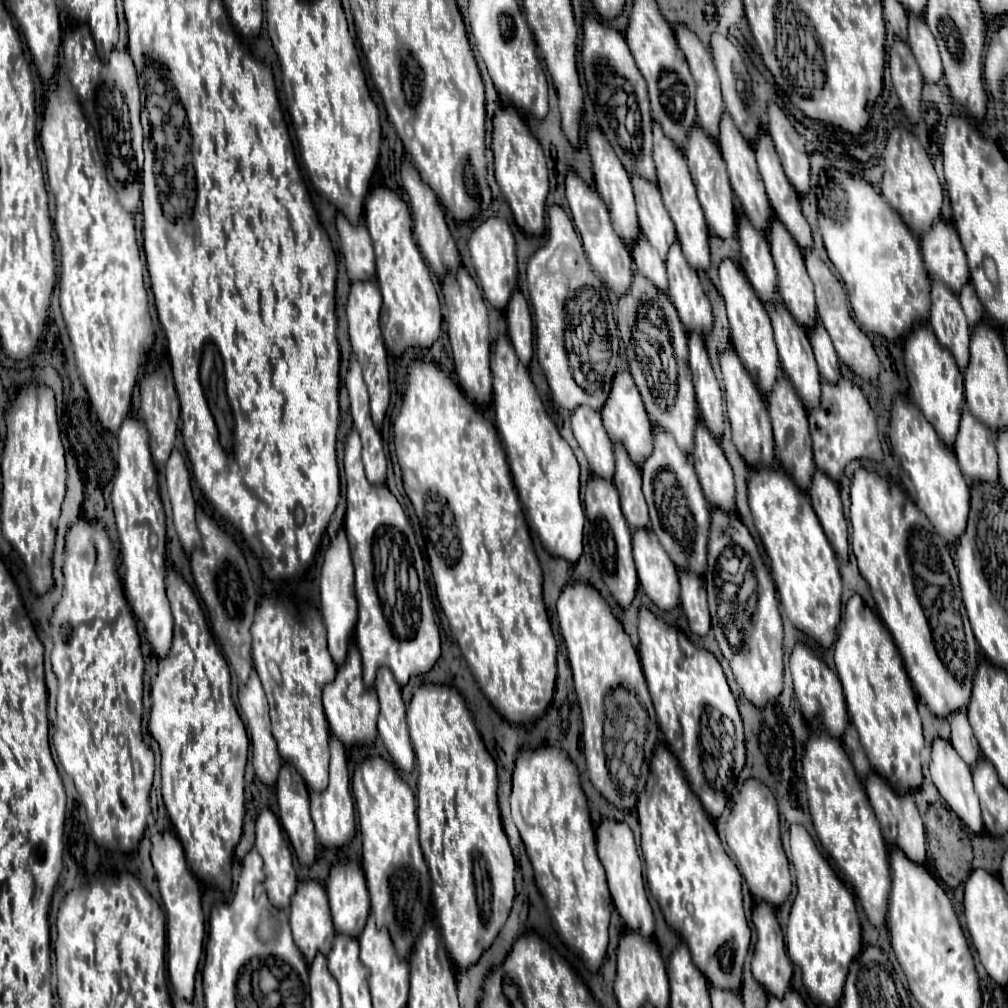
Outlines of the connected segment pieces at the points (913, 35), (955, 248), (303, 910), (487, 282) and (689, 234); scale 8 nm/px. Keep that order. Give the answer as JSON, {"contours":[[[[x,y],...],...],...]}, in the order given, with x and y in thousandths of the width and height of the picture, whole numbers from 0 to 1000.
{"contours":[[[[903,15],[903,27],[901,27],[901,45],[905,47],[905,53],[915,68],[915,74],[919,80],[931,80],[937,74],[935,59],[931,45],[927,41],[927,35],[923,33],[919,21],[911,15]]],[[[931,215],[923,229],[913,235],[913,245],[921,271],[952,291],[962,279],[962,269],[948,225]]],[[[302,874],[296,878],[292,890],[290,890],[290,900],[288,900],[288,920],[292,926],[292,934],[302,945],[304,953],[308,955],[312,947],[317,943],[321,947],[327,945],[329,934],[333,930],[331,926],[331,916],[327,914],[327,898],[323,894],[323,880],[317,874]]],[[[488,215],[488,217],[476,221],[470,227],[470,231],[466,233],[464,247],[466,247],[468,261],[470,261],[470,267],[472,267],[472,273],[474,273],[474,279],[478,283],[482,297],[488,301],[488,305],[500,307],[506,299],[510,285],[512,285],[512,273],[514,273],[514,269],[512,269],[512,241],[510,241],[510,233],[508,233],[504,219],[498,215]]],[[[649,122],[649,162],[651,162],[651,174],[653,174],[653,186],[659,197],[659,205],[665,211],[669,223],[671,223],[671,233],[673,239],[677,241],[677,249],[681,259],[685,261],[687,267],[702,267],[704,263],[704,247],[702,247],[702,225],[698,217],[696,203],[690,193],[690,186],[687,182],[687,174],[681,164],[679,152],[667,142],[657,126]]]]}

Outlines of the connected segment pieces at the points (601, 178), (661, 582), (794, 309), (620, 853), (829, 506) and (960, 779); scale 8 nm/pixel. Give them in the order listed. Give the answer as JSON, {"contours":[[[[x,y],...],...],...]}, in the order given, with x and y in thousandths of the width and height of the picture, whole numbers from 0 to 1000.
{"contours":[[[[585,128],[581,134],[581,142],[583,142],[583,150],[587,156],[587,170],[589,170],[589,180],[591,180],[591,188],[597,195],[597,199],[603,203],[607,219],[609,219],[609,227],[613,229],[613,233],[621,239],[623,245],[627,245],[635,225],[633,225],[633,215],[631,215],[631,203],[629,203],[629,191],[627,191],[627,182],[625,176],[621,172],[621,168],[617,166],[615,158],[611,156],[607,144],[603,142],[601,134],[595,128]]],[[[645,523],[629,525],[627,541],[637,584],[655,604],[669,604],[675,596],[673,566],[663,549],[657,545],[651,529]]],[[[766,215],[764,223],[762,223],[762,239],[766,245],[766,257],[768,257],[768,263],[772,269],[772,291],[776,295],[778,303],[784,307],[786,314],[796,324],[804,326],[804,322],[808,322],[808,318],[810,318],[810,295],[808,295],[808,283],[806,283],[804,273],[798,263],[798,251],[772,215]]],[[[597,813],[597,816],[593,818],[593,824],[591,824],[591,836],[593,836],[595,854],[597,854],[601,870],[603,870],[603,880],[605,880],[605,886],[607,886],[607,892],[609,892],[609,898],[611,898],[615,910],[619,912],[623,922],[629,922],[629,924],[637,926],[639,930],[647,930],[649,908],[647,908],[647,900],[643,894],[641,874],[637,868],[637,854],[631,844],[631,834],[629,834],[627,822],[621,816],[615,816],[611,813]]],[[[813,465],[808,467],[806,483],[802,487],[806,503],[817,523],[817,529],[827,543],[833,557],[841,555],[841,519],[835,509],[835,497],[833,497],[833,485],[831,481]]],[[[929,731],[925,737],[925,755],[923,755],[923,769],[927,779],[931,781],[933,789],[938,793],[940,801],[960,818],[960,822],[964,826],[974,826],[976,824],[976,816],[974,816],[974,809],[972,809],[972,797],[970,797],[970,787],[966,785],[966,777],[964,777],[964,765],[962,761],[954,755],[954,751],[948,747],[948,743],[942,739],[942,735]]]]}

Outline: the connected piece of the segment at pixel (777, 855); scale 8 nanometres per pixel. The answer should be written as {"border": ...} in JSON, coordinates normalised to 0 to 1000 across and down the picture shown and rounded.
{"border":[[[740,773],[732,785],[726,807],[720,814],[720,836],[730,852],[732,862],[740,870],[744,886],[750,894],[760,894],[764,898],[776,898],[784,886],[784,862],[782,852],[774,834],[774,809],[772,797],[762,779],[752,773]]]}

